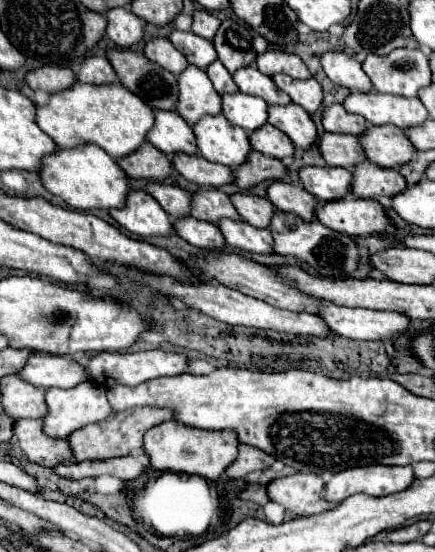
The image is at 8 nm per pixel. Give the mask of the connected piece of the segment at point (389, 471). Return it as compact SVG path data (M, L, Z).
M357 466L337 472L325 486L325 500L343 502L353 494L387 496L403 492L413 482L411 466Z

